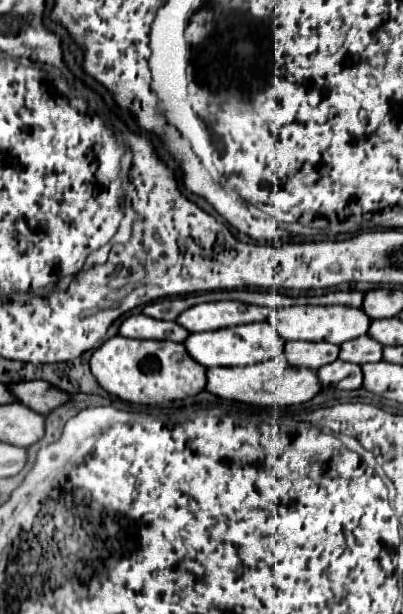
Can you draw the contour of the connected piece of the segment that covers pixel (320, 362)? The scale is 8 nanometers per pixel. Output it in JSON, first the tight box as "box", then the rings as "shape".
{"box":[285,341,339,369],"shape":[[[287,341],[285,343],[285,359],[293,367],[319,369],[339,355],[339,345],[333,343],[305,343],[305,341]]]}

